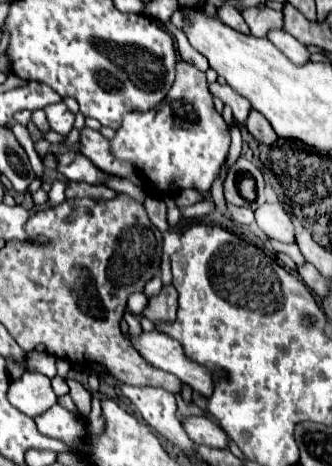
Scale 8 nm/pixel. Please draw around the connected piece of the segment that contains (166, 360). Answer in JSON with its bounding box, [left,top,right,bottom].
[125,331,213,397]

